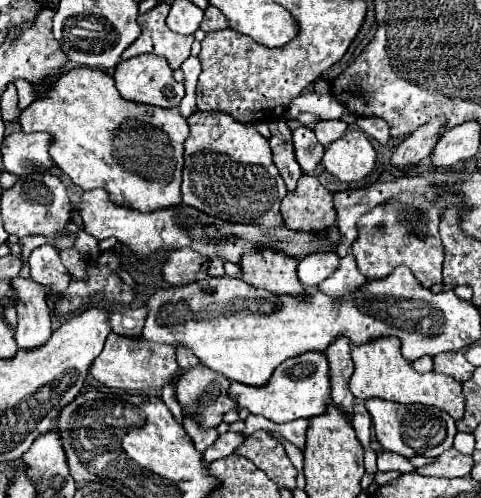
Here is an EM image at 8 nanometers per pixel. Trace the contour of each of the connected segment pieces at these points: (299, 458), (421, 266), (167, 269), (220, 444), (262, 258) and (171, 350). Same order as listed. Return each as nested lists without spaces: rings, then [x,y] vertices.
[[[269,431],[275,439],[279,439],[281,443],[283,443],[283,447],[285,447],[285,451],[287,451],[287,455],[289,455],[289,459],[291,459],[291,463],[295,465],[295,469],[297,471],[303,471],[304,467],[304,456],[303,456],[303,450],[299,449],[299,447],[295,447],[293,443],[289,443],[287,439],[283,439],[277,431]]]
[[[399,193],[377,205],[373,211],[365,213],[359,221],[359,235],[351,245],[359,271],[367,279],[383,279],[395,267],[405,265],[421,281],[423,287],[433,287],[441,283],[443,267],[443,245],[439,237],[443,205],[423,193]]]
[[[189,247],[177,249],[169,255],[169,259],[163,265],[163,279],[169,285],[187,285],[205,279],[207,267],[209,267],[209,259],[205,255],[199,255]]]
[[[229,431],[229,433],[221,435],[221,437],[203,453],[205,463],[211,463],[211,461],[215,461],[215,459],[219,459],[219,457],[227,457],[227,455],[235,453],[235,451],[243,445],[243,441],[245,441],[245,435],[243,435],[243,433],[233,433],[233,431]]]
[[[273,249],[247,251],[241,261],[241,279],[253,287],[271,293],[303,295],[303,285],[297,277],[297,261]]]
[[[109,333],[105,347],[101,355],[91,363],[89,375],[103,383],[105,387],[125,389],[125,391],[159,391],[163,385],[167,385],[173,375],[179,371],[179,365],[175,361],[175,347],[167,343],[151,343],[141,337],[123,337]]]

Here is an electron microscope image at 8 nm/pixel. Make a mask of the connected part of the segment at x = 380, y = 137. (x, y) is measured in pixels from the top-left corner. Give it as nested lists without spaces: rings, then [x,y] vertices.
[[[359,117],[357,125],[371,137],[375,137],[379,143],[387,143],[389,141],[389,125],[379,119],[379,117]]]

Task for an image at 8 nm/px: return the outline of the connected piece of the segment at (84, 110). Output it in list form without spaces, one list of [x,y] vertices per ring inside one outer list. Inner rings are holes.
[[[73,69],[63,73],[51,89],[45,91],[45,99],[37,99],[19,117],[21,129],[47,131],[53,135],[53,157],[55,163],[71,177],[81,189],[103,187],[109,193],[111,203],[137,211],[159,211],[165,207],[181,205],[181,169],[183,169],[183,143],[189,135],[187,119],[181,117],[179,109],[147,107],[125,101],[113,77],[99,69]]]

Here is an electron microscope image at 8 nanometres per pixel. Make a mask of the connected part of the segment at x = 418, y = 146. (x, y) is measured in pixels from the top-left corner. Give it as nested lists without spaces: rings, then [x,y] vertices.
[[[437,117],[431,119],[429,123],[421,125],[411,137],[407,137],[393,153],[391,161],[397,167],[407,167],[413,163],[419,163],[421,159],[429,157],[433,153],[433,147],[437,145],[437,141],[441,139],[441,135],[445,133],[445,125],[447,121]]]

